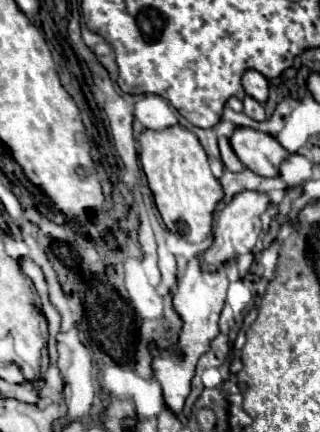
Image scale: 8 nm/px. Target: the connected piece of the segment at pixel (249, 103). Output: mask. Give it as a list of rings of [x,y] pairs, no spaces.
[[[244,97],[244,113],[250,117],[250,119],[256,119],[256,121],[264,121],[266,119],[266,113],[264,113],[264,105],[258,103],[256,99],[252,97]]]

